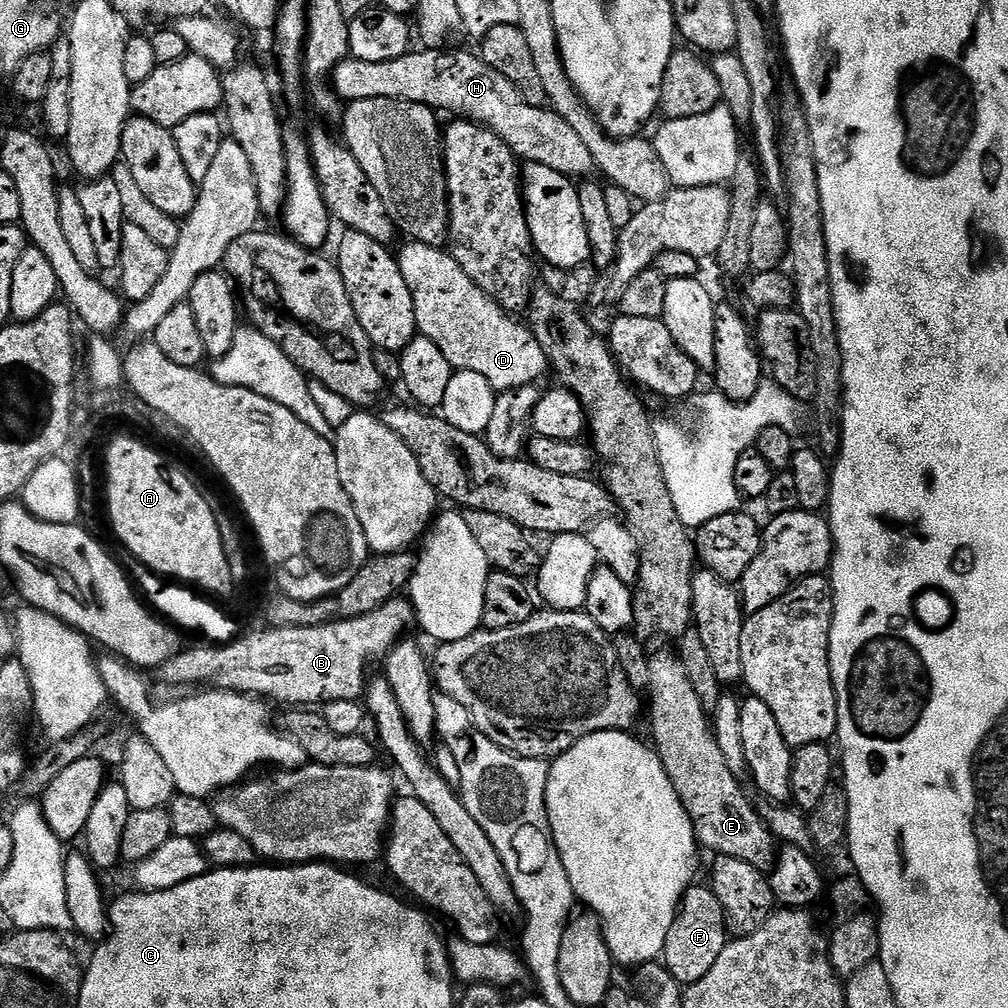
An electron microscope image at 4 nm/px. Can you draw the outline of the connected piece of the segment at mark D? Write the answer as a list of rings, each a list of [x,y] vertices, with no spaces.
[[[415,242],[405,243],[405,248],[398,252],[398,259],[400,262],[400,269],[402,270],[402,278],[406,278],[406,286],[410,286],[410,294],[414,298],[414,314],[416,315],[416,331],[419,335],[430,338],[440,350],[442,354],[446,354],[446,362],[450,362],[453,369],[464,369],[466,371],[474,371],[477,374],[482,374],[490,382],[497,393],[505,392],[506,390],[514,390],[515,388],[521,388],[527,384],[536,384],[540,382],[540,379],[544,375],[549,375],[550,365],[548,362],[548,355],[542,350],[542,346],[538,342],[538,338],[532,333],[531,328],[528,327],[527,323],[521,322],[520,324],[515,315],[505,312],[502,306],[498,306],[498,302],[494,302],[481,290],[473,280],[468,277],[466,270],[462,270],[462,266],[458,266],[458,262],[452,256],[451,251],[445,250],[444,248],[431,248],[425,244],[418,244]]]

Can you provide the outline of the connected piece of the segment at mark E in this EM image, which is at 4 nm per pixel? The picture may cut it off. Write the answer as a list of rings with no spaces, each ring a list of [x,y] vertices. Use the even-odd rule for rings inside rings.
[[[655,652],[649,655],[650,682],[648,688],[652,692],[652,740],[660,760],[664,763],[668,777],[674,782],[674,788],[678,790],[681,802],[692,819],[692,825],[696,831],[696,838],[701,849],[709,848],[716,856],[729,856],[730,858],[742,858],[742,862],[750,862],[758,871],[765,874],[771,873],[776,865],[778,841],[773,836],[764,817],[759,811],[752,809],[744,788],[739,784],[737,773],[726,766],[726,758],[722,758],[722,750],[718,750],[716,730],[712,726],[709,713],[702,706],[702,698],[690,686],[690,677],[686,672],[686,666],[680,661],[679,655],[672,652]]]

